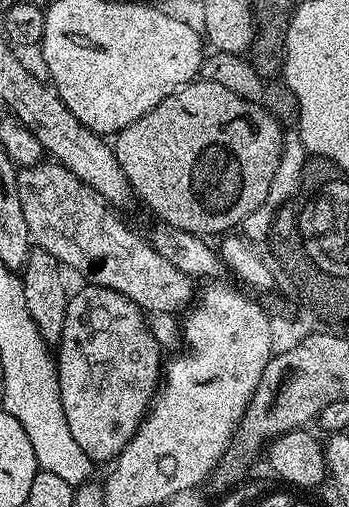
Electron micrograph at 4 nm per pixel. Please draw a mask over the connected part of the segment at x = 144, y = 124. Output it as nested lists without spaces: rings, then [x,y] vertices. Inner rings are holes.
[[[198,77],[164,97],[164,101],[144,113],[144,117],[117,132],[112,146],[130,188],[139,200],[142,198],[143,205],[155,215],[155,220],[193,235],[211,237],[217,231],[233,232],[248,213],[264,205],[268,185],[272,185],[276,165],[282,156],[284,131],[278,128],[277,122],[279,120],[262,103],[236,97],[236,93],[224,89],[224,85]]]

